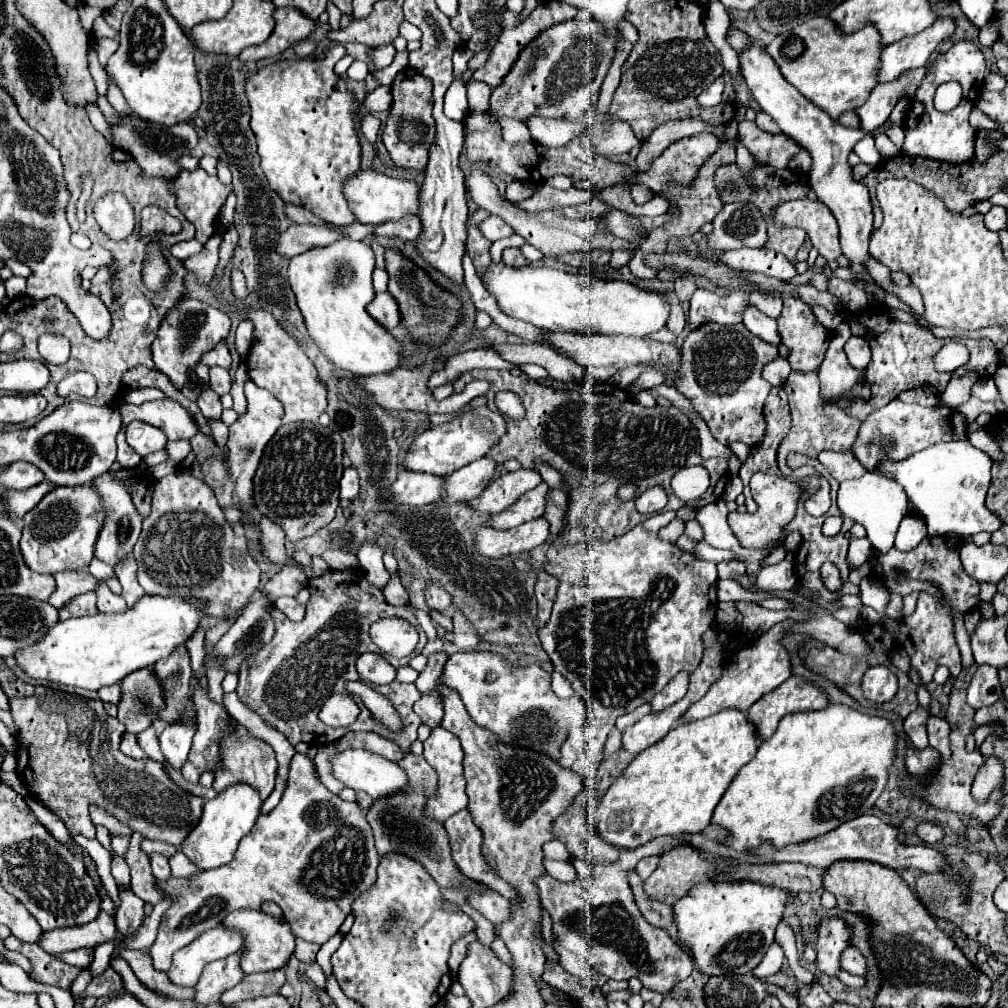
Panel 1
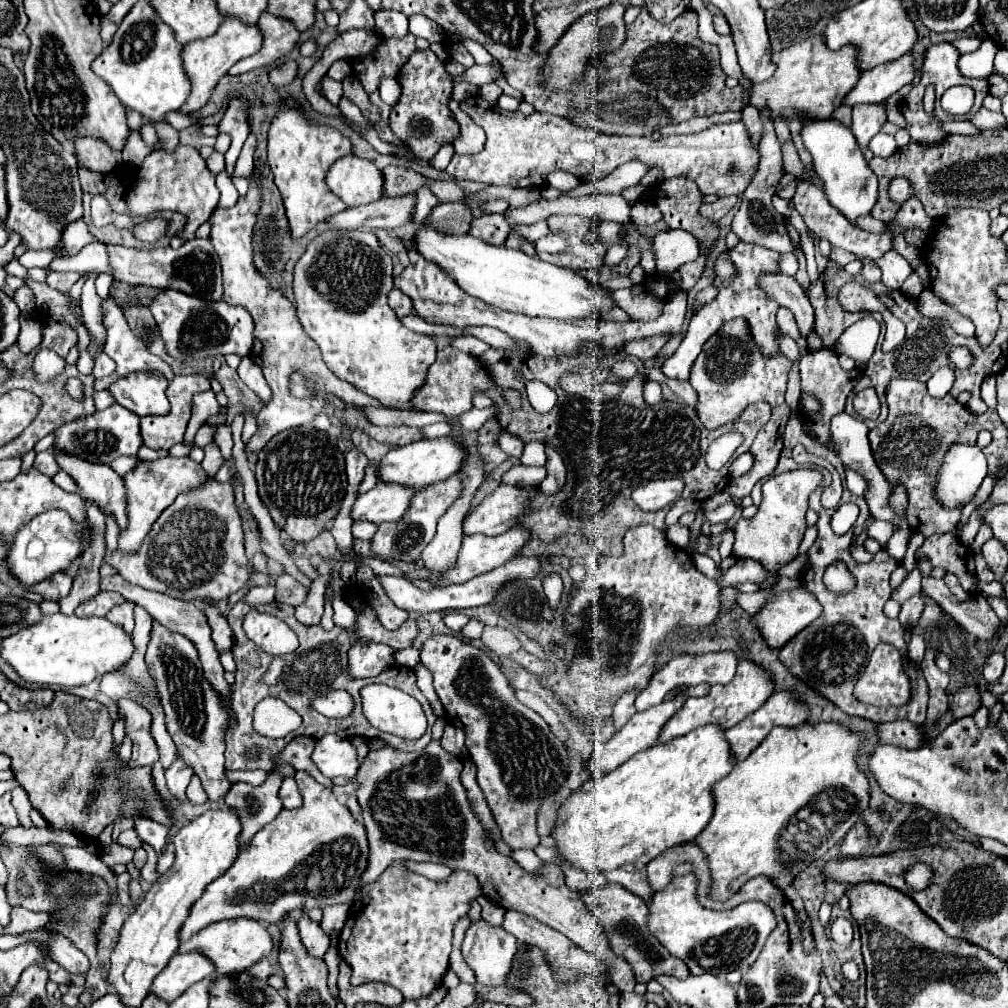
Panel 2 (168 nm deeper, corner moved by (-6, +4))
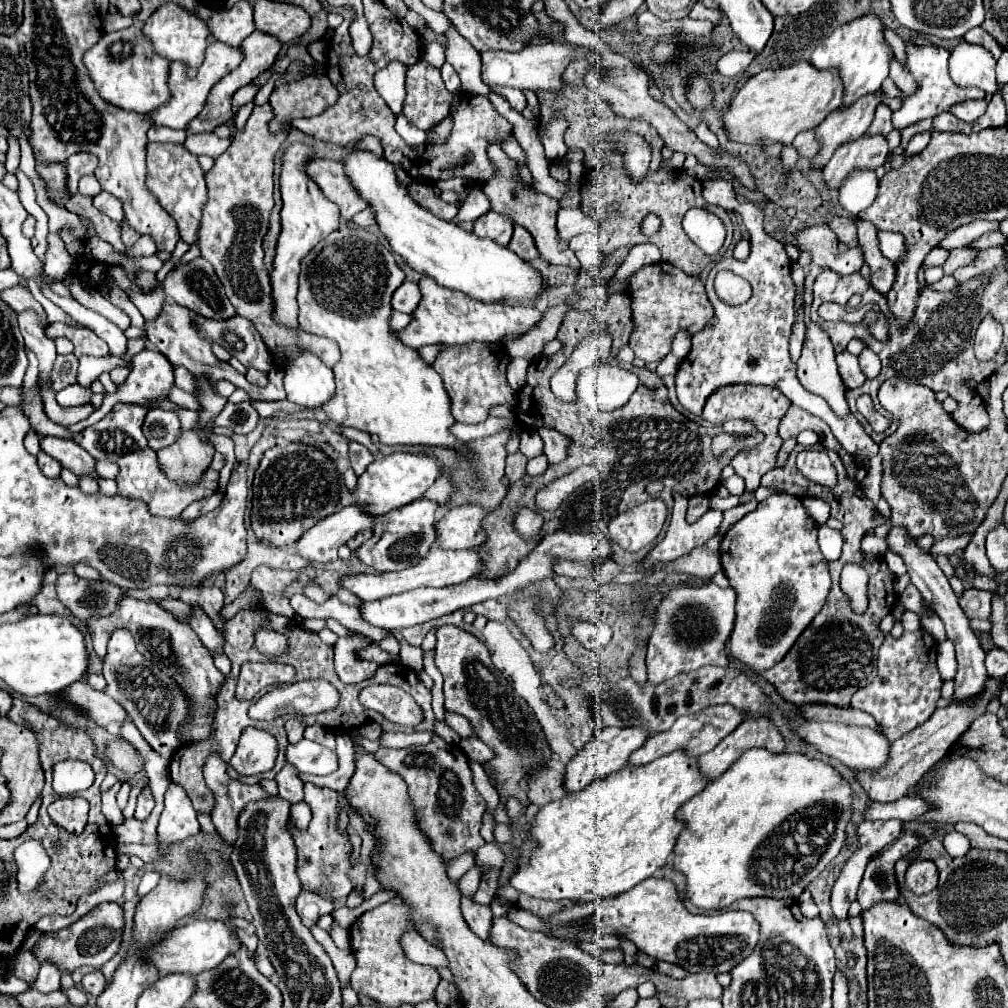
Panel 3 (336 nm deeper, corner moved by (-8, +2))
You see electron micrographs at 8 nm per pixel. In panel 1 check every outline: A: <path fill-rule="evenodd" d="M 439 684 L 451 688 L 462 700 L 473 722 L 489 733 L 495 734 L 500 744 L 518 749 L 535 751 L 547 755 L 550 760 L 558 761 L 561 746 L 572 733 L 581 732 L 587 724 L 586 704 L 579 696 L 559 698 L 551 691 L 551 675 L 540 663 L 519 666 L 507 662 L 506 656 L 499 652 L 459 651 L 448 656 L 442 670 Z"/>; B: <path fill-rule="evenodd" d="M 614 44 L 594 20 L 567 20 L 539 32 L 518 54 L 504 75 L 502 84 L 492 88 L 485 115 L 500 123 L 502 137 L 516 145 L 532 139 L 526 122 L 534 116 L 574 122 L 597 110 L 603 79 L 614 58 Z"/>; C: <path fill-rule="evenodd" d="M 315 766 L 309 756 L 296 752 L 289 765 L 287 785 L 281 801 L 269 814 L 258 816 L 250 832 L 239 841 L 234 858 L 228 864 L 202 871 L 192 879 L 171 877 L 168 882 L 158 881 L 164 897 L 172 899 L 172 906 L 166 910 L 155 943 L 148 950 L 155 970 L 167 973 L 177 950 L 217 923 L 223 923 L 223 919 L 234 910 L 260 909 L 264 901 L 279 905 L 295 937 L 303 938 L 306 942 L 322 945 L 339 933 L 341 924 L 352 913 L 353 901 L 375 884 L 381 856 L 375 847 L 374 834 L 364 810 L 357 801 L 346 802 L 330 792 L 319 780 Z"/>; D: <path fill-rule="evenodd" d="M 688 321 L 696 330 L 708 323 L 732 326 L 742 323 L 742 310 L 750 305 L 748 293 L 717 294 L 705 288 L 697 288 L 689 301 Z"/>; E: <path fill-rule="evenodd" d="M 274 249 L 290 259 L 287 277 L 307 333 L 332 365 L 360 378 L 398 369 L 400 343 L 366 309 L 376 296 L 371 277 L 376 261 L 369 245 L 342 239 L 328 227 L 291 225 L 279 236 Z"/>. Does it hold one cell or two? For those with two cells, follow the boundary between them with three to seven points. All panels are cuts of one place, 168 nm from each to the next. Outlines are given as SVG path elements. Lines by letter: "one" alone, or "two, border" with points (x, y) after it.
A: one
B: two, border (500, 123), (504, 118), (513, 118), (520, 120), (524, 124)
C: one
D: one
E: two, border (341, 239), (339, 238), (326, 245), (313, 245), (309, 249), (303, 250), (289, 258)

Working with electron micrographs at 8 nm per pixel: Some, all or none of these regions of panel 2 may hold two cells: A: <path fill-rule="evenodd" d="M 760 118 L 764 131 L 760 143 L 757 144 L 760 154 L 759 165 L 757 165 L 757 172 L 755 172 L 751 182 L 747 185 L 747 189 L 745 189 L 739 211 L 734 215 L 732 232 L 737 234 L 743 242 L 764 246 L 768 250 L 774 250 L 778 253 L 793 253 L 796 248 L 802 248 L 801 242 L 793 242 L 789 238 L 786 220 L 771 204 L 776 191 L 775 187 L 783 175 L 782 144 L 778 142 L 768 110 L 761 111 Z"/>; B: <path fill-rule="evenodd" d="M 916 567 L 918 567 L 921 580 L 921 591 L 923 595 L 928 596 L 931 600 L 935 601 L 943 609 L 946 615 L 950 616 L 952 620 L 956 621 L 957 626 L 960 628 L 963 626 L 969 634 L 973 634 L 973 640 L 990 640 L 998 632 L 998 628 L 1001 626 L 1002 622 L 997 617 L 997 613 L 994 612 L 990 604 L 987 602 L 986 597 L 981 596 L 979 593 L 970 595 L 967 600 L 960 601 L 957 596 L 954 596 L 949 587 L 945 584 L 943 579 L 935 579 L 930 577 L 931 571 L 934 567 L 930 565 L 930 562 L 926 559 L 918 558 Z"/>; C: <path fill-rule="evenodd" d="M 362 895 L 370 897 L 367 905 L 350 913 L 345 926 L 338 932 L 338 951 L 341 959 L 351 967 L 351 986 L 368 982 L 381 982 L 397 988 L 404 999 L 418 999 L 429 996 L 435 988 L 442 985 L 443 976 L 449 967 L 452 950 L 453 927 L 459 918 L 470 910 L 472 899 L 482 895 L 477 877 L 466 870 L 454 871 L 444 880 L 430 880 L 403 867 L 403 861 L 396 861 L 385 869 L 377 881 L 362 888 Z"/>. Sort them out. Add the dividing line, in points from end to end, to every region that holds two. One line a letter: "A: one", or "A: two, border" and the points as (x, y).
A: one
B: one
C: one

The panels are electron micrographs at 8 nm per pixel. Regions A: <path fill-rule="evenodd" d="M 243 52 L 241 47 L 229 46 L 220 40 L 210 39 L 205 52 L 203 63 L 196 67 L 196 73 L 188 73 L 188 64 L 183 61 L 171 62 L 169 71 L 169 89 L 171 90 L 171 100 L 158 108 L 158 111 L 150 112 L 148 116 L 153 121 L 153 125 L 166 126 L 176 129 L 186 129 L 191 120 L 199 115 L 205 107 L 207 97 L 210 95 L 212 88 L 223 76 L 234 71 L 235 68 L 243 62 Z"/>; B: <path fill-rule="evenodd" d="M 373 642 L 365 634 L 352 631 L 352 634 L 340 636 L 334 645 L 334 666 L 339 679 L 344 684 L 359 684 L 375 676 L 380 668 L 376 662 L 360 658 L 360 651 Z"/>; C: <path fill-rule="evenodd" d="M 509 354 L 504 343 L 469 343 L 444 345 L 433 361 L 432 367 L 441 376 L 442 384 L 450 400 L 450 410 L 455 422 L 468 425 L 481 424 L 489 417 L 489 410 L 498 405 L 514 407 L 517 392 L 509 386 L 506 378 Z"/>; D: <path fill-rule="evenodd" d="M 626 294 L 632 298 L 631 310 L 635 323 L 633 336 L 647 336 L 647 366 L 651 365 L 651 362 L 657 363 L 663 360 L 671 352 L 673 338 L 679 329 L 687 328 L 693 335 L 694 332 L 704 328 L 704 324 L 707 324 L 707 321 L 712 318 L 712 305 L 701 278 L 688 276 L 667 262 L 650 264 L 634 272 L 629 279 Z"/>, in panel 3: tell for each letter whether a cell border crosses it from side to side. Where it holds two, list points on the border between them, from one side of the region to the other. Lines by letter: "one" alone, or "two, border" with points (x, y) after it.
A: one
B: one
C: one
D: one

